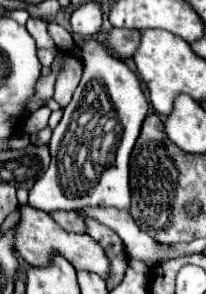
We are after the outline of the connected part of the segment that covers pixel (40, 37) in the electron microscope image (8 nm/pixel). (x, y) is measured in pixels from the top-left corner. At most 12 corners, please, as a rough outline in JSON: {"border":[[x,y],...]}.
{"border":[[39,19],[27,21],[27,31],[37,41],[37,47],[53,49],[53,39],[47,33],[47,23]]}

